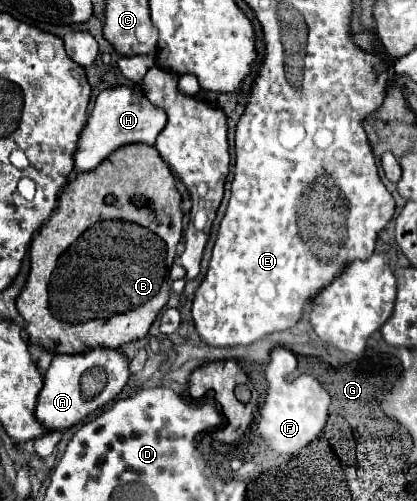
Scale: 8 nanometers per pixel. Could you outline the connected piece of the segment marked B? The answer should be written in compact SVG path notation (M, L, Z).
M147 144L123 146L95 170L77 174L77 178L63 188L53 216L41 226L29 250L29 278L17 298L17 310L25 318L29 342L43 346L51 354L81 354L93 348L117 350L145 338L169 300L167 274L183 234L179 204L181 194L177 192L175 176L159 152Z

